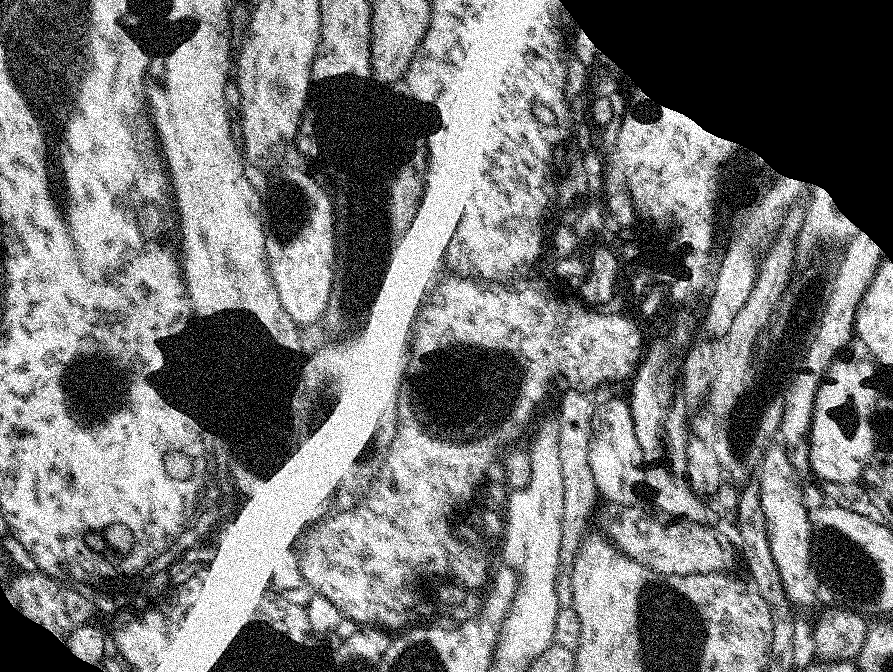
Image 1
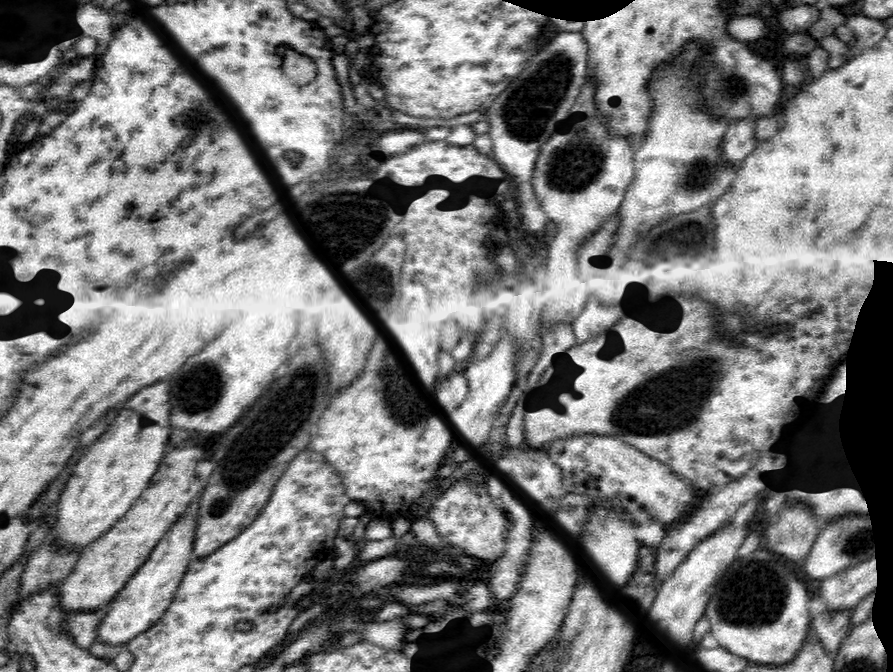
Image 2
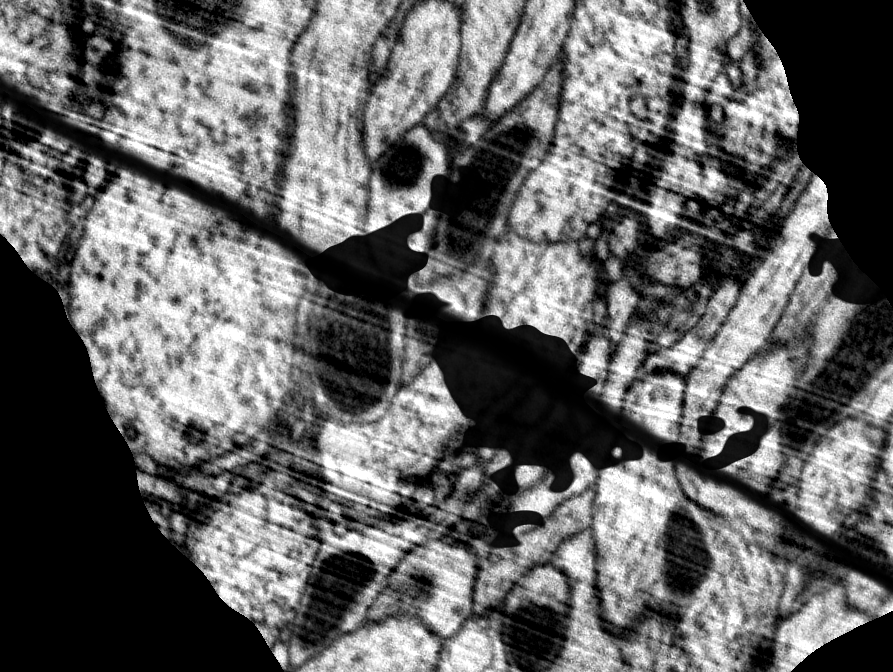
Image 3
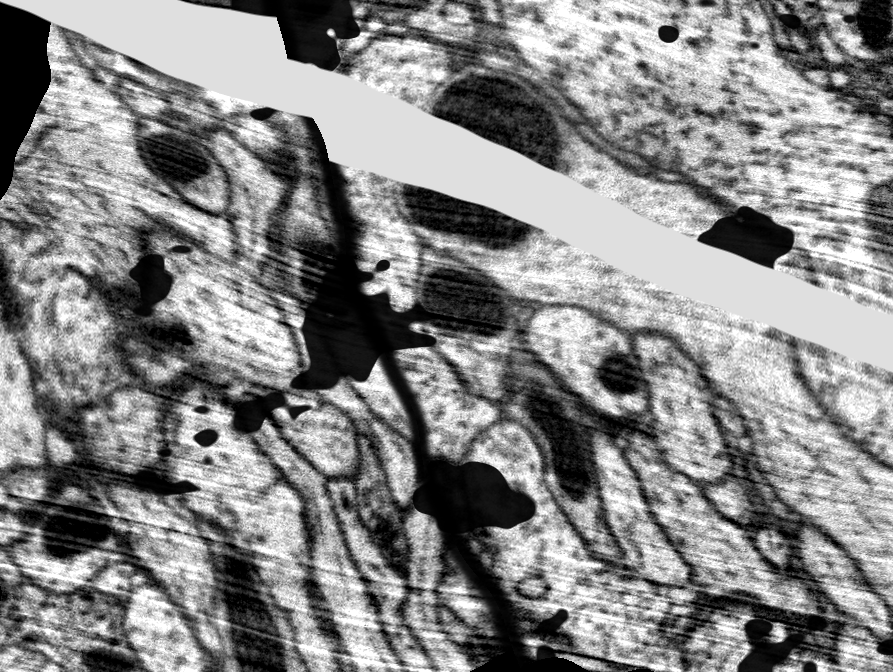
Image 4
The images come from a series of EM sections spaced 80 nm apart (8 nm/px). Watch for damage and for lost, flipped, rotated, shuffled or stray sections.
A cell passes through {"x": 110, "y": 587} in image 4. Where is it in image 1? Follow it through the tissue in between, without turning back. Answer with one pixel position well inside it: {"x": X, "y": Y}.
{"x": 855, "y": 499}

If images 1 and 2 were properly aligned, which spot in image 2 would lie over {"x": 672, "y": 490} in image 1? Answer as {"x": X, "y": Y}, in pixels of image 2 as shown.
{"x": 590, "y": 513}

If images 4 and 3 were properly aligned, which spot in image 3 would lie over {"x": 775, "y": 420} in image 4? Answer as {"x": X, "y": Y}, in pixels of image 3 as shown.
{"x": 356, "y": 18}

